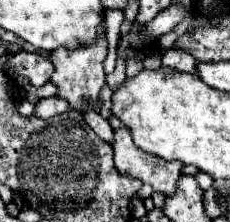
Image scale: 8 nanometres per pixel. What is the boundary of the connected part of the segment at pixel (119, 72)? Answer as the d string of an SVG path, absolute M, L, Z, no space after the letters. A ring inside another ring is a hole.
M118 58L118 64L116 64L116 70L112 74L108 74L108 86L112 90L118 90L118 86L126 80L126 74L124 74L124 66L126 62L122 58Z

